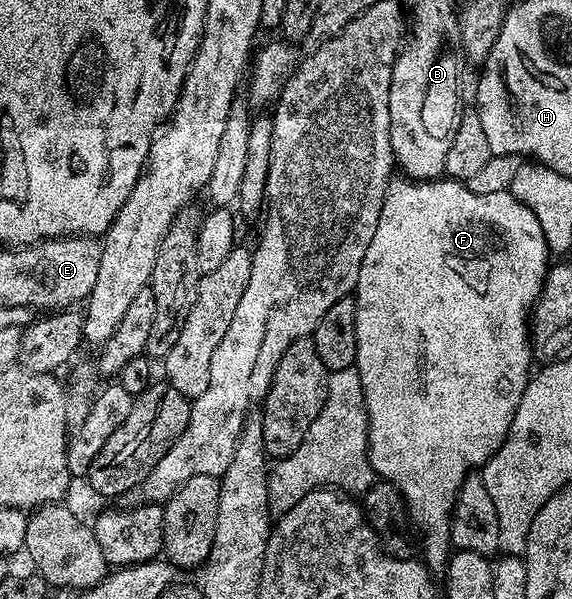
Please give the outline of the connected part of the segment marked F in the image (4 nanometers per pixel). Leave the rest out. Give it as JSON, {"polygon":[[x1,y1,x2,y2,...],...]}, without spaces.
{"polygon":[[409,178,391,179,386,187,384,206,380,210,380,222,376,222,376,234,372,234,372,242,368,242,368,250,364,254,364,262,360,266,360,278,353,290,356,305,356,358,353,367,360,374,360,386,364,386,364,406,368,414,368,458,374,468,375,477,395,484,406,502,409,519,413,527,422,531,420,548,426,557,427,569,445,569,448,553,451,551,450,515,454,513,454,503,458,491,467,476,489,460,504,442,508,430,512,426,512,418,516,414,516,406,520,406,520,398,530,381,532,367,531,345,531,309,541,293,548,269,546,259,552,256,546,247,544,230,540,230,540,222,536,214,524,202,517,200,510,191,494,194,476,194,467,188,461,180,439,178,437,180,411,180]]}

